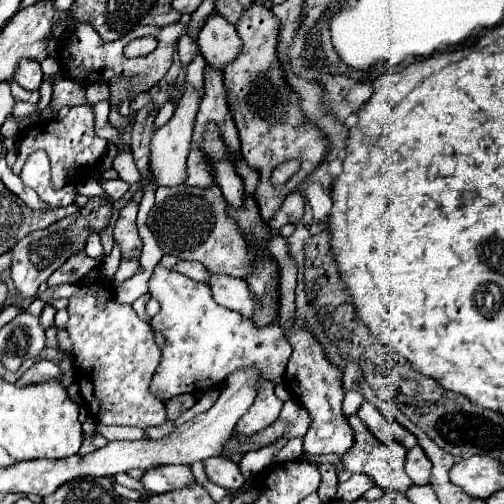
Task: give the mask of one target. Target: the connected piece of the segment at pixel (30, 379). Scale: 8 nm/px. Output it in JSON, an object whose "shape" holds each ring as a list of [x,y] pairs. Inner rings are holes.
{"shape":[[[37,359],[37,363],[27,369],[19,379],[17,385],[29,385],[29,383],[41,383],[41,381],[49,381],[53,377],[61,377],[61,369],[55,361],[51,359]]]}

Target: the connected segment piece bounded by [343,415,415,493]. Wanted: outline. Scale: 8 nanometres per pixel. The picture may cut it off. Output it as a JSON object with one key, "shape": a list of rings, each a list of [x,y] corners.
{"shape":[[[349,415],[347,417],[355,437],[353,437],[353,447],[343,455],[343,465],[347,471],[351,473],[365,473],[369,475],[377,486],[386,493],[407,493],[411,487],[415,487],[415,483],[411,481],[411,477],[405,473],[405,455],[407,449],[401,443],[383,443],[377,441],[377,437],[373,437],[373,433],[361,423],[361,419],[357,415]]]}

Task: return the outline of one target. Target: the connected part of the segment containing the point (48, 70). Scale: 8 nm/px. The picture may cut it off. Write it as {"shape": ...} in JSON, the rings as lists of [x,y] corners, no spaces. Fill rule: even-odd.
{"shape":[[[47,57],[43,63],[41,63],[41,69],[45,75],[55,75],[61,71],[61,59],[59,57]]]}

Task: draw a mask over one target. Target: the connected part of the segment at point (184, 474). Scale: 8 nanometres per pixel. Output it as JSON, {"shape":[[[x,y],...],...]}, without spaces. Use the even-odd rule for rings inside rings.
{"shape":[[[155,465],[141,477],[141,483],[149,493],[173,491],[175,487],[185,487],[193,481],[193,473],[187,465]]]}

